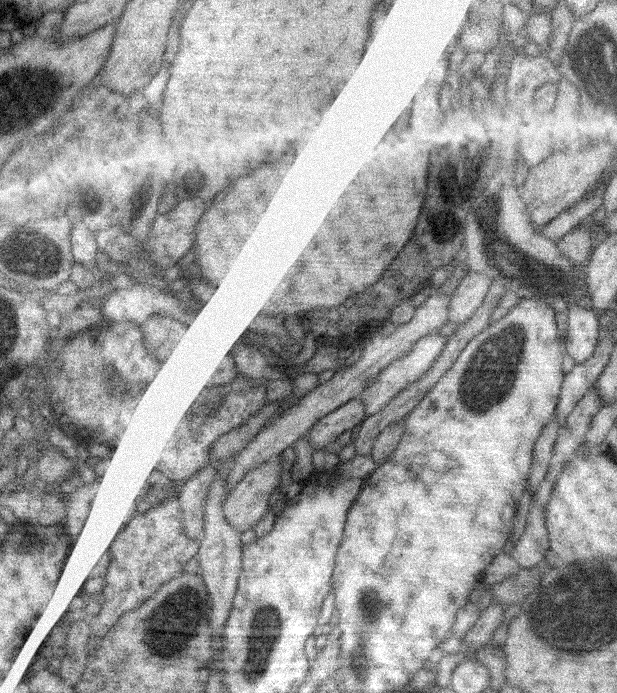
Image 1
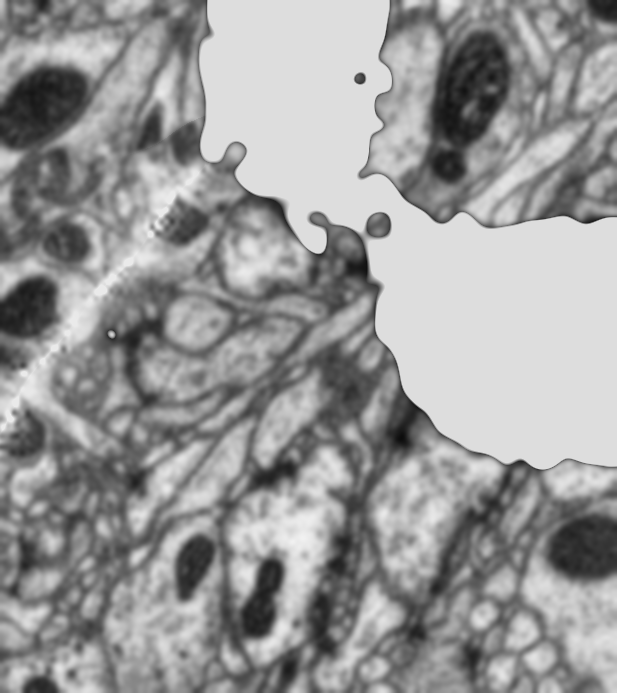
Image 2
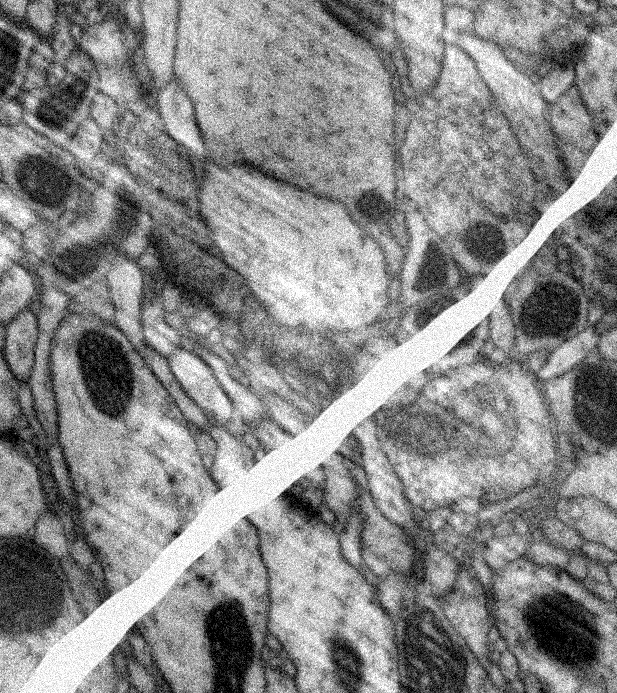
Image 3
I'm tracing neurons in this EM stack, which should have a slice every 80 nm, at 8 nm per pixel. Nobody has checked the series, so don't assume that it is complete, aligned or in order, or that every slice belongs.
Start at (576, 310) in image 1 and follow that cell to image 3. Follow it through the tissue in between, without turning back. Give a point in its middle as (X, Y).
(20, 341)

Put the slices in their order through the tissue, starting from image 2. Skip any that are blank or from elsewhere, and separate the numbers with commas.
2, 1, 3

